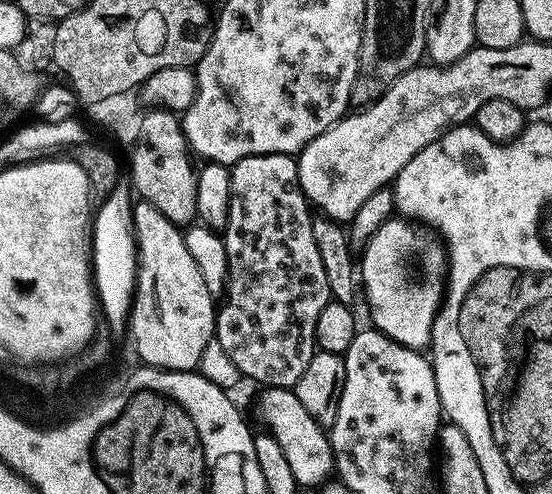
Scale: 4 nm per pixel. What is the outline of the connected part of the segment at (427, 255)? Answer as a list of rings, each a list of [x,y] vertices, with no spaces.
[[[389,218],[364,245],[362,255],[364,257],[358,260],[358,280],[362,285],[362,300],[364,296],[368,303],[371,327],[408,348],[427,349],[432,343],[432,323],[446,295],[446,277],[450,265],[443,239],[428,225],[411,218]]]

